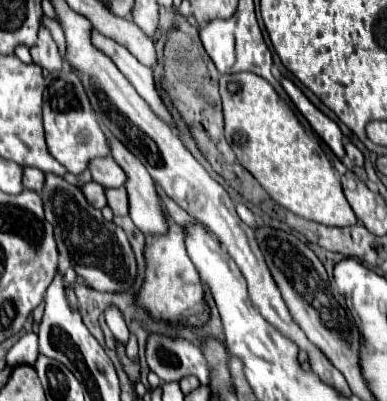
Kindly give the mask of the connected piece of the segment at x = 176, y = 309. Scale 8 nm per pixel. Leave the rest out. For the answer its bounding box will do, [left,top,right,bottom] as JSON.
[139,220,209,324]

